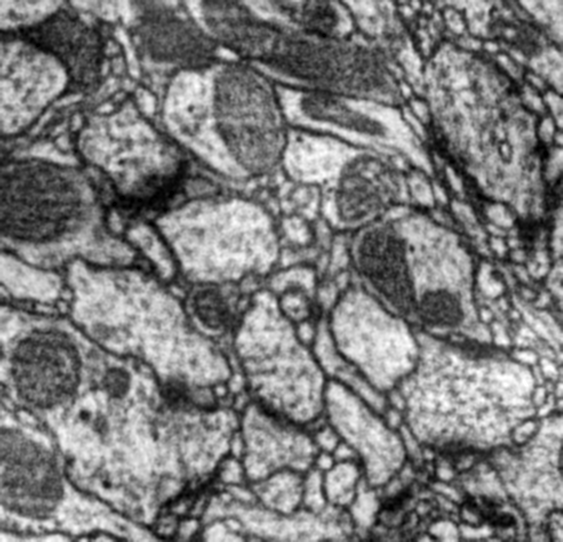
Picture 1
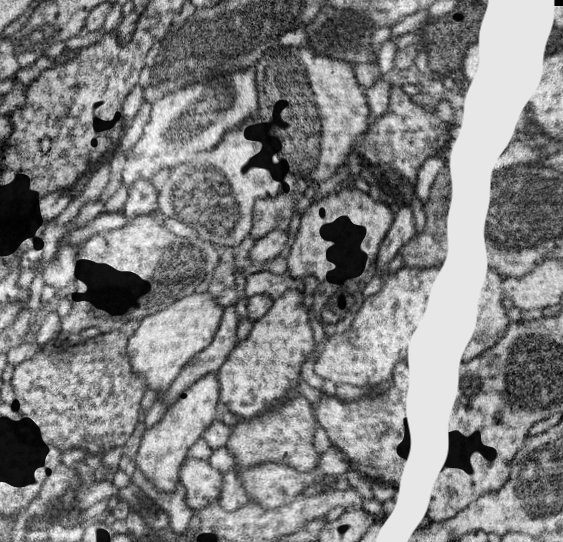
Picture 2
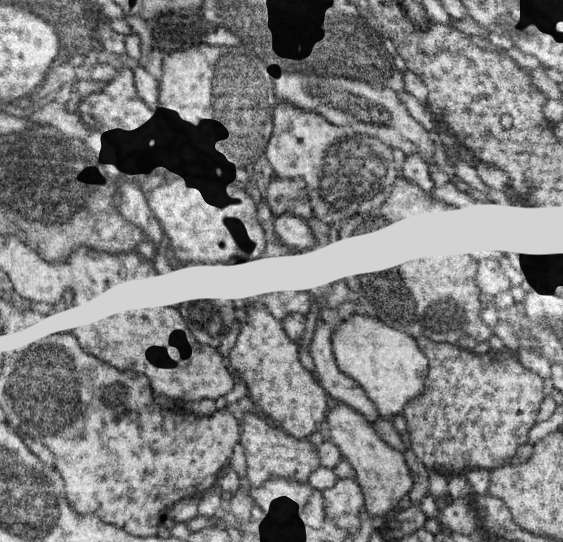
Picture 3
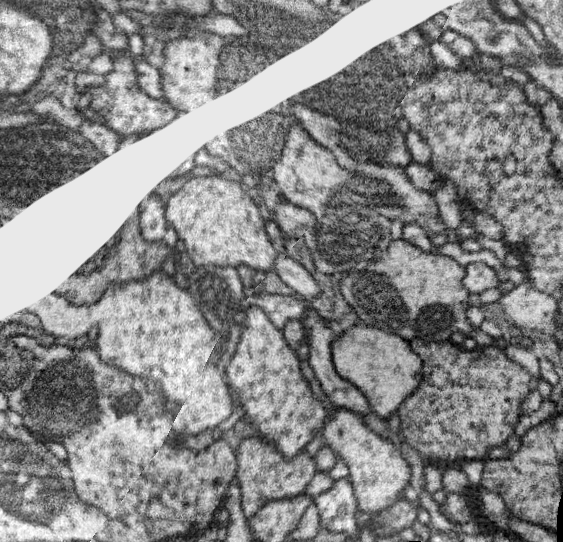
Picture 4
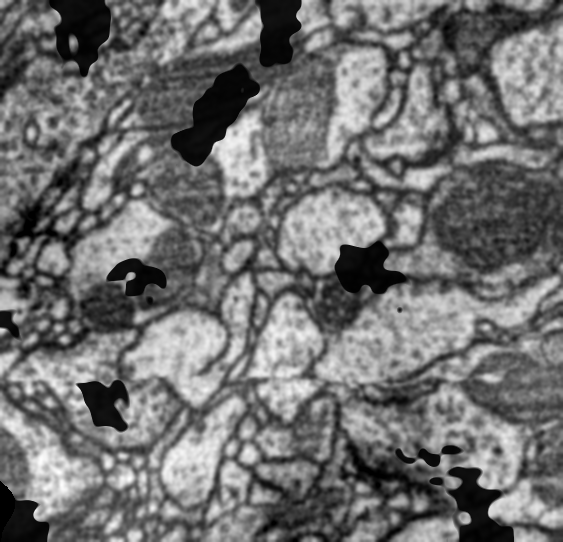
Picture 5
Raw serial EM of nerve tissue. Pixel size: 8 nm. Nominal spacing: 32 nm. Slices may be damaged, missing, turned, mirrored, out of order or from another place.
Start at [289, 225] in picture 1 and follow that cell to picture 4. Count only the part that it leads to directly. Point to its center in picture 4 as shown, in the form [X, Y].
[296, 278]

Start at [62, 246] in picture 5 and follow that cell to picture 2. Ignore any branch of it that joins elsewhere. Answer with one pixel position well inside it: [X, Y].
[62, 270]

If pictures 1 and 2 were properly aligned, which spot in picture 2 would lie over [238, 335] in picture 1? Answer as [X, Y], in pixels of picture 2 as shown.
[308, 332]

